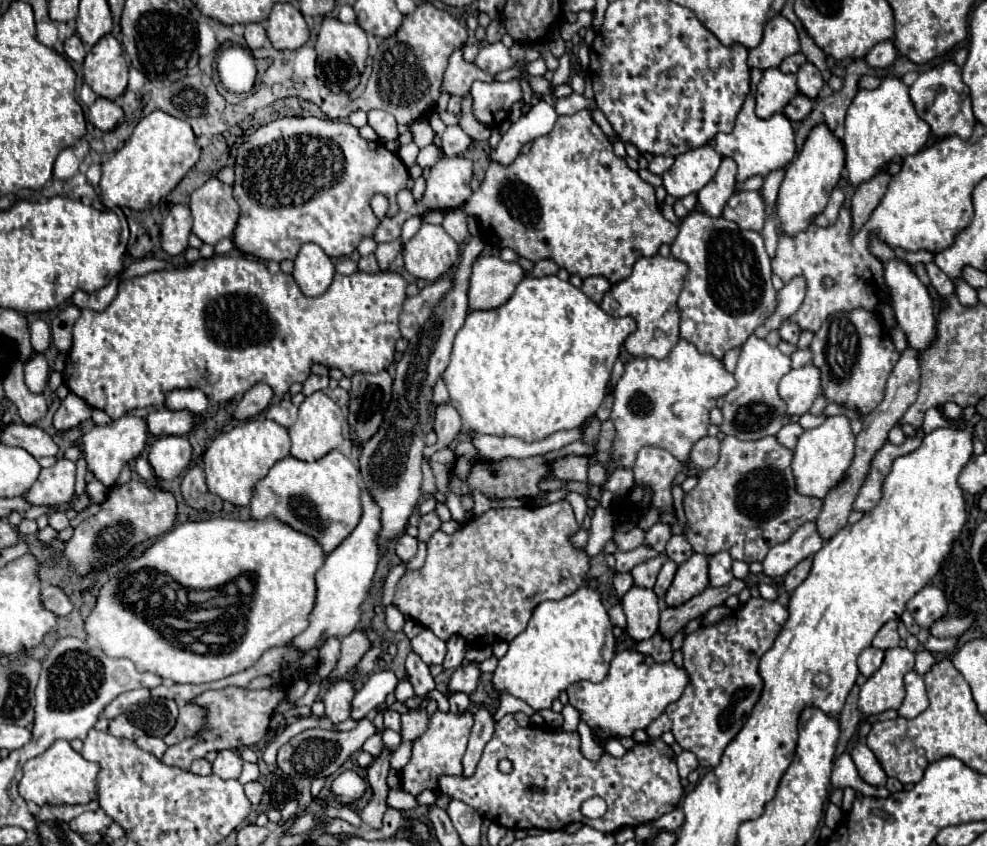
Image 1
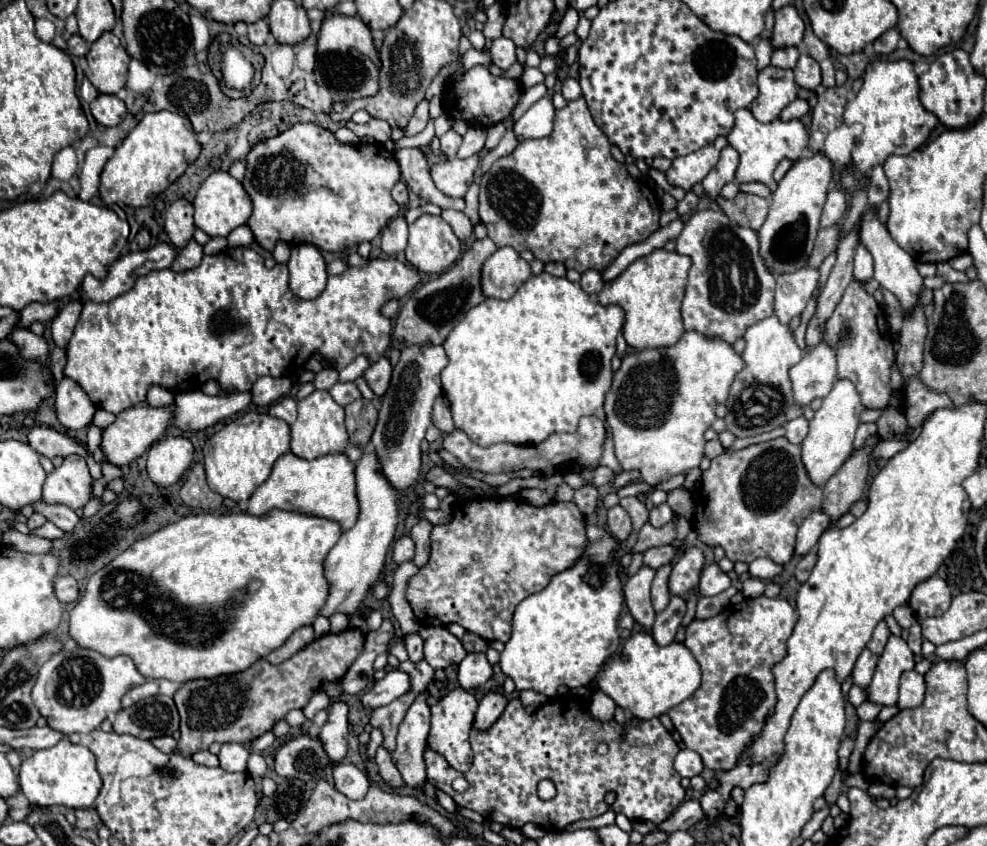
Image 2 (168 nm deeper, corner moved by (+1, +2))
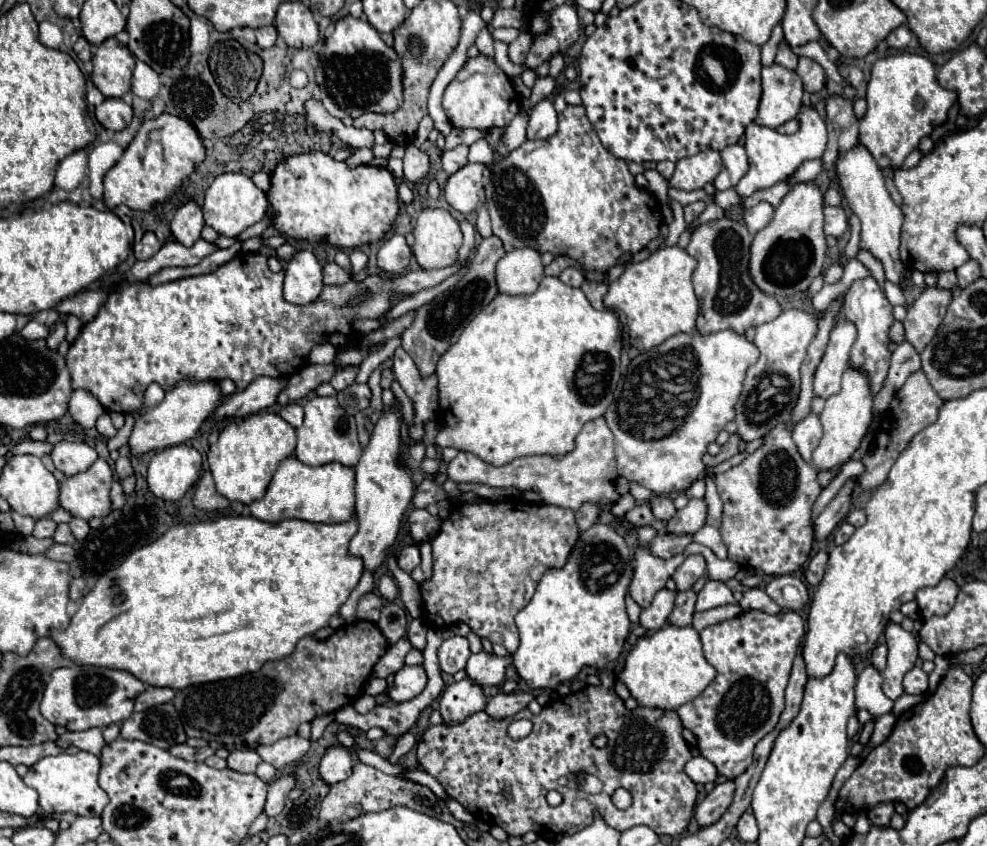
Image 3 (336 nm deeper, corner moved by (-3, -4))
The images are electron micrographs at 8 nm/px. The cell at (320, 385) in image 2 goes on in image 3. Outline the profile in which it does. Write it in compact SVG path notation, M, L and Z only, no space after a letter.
M347 366L347 368L339 370L339 372L333 376L331 386L333 386L337 392L343 390L343 388L347 388L347 386L351 386L351 384L355 382L357 372L359 372L359 366Z

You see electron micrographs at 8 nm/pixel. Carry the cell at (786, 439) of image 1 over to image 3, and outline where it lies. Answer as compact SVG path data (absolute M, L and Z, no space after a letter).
M809 414L803 422L799 422L793 428L793 442L797 444L799 454L805 458L807 464L813 464L811 454L817 448L821 436L823 436L823 428L821 428L821 422L819 422L817 414Z

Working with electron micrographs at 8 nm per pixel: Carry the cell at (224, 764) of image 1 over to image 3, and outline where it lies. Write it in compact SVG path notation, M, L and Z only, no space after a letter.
M237 750L237 752L231 752L227 758L229 768L237 770L237 772L255 772L259 762L261 762L261 758L253 750Z

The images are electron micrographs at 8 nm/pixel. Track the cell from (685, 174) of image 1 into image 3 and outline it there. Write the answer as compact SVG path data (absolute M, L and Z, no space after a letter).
M705 150L689 158L681 158L673 176L669 178L669 186L677 190L699 190L705 184L713 182L721 172L721 156L717 150Z

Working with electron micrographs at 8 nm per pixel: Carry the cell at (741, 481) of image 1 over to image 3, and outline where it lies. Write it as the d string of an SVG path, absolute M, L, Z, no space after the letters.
M779 424L777 430L769 430L769 434L763 436L763 444L753 454L749 454L739 466L717 474L715 484L725 506L721 538L729 550L729 560L737 562L741 568L755 568L769 576L793 574L805 564L813 544L811 508L817 496L821 494L821 488L817 484L817 470L809 466L797 452L787 424Z

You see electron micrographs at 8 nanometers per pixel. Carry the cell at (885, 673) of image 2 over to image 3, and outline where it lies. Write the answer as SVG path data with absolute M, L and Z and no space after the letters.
M889 624L885 628L887 638L887 668L883 670L883 692L887 698L897 700L903 694L903 676L915 666L917 660L917 640L913 634L905 632L899 624Z

